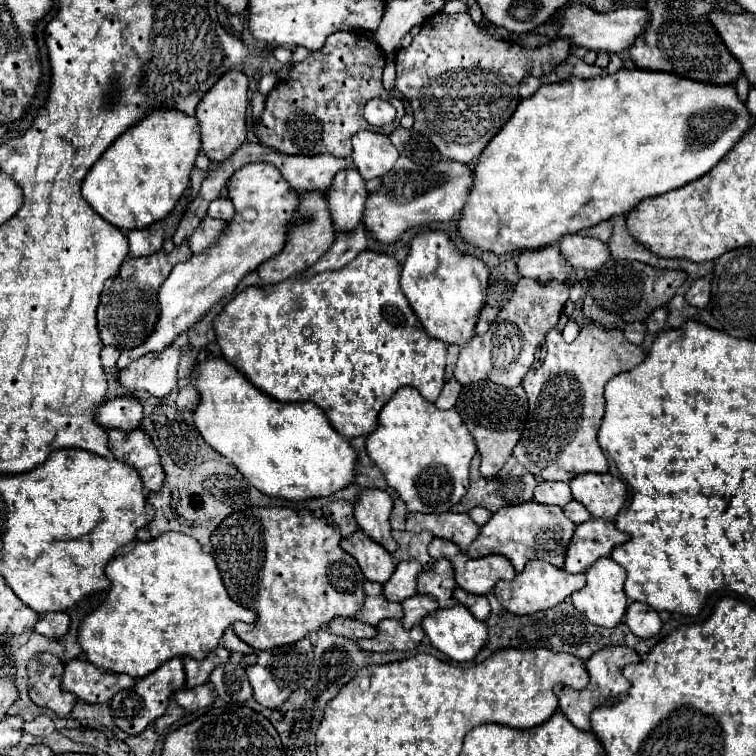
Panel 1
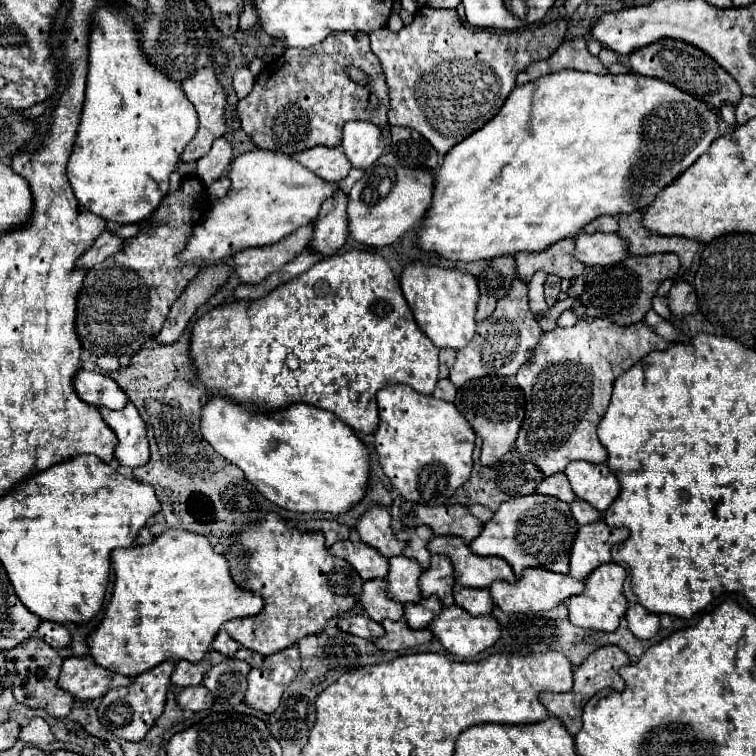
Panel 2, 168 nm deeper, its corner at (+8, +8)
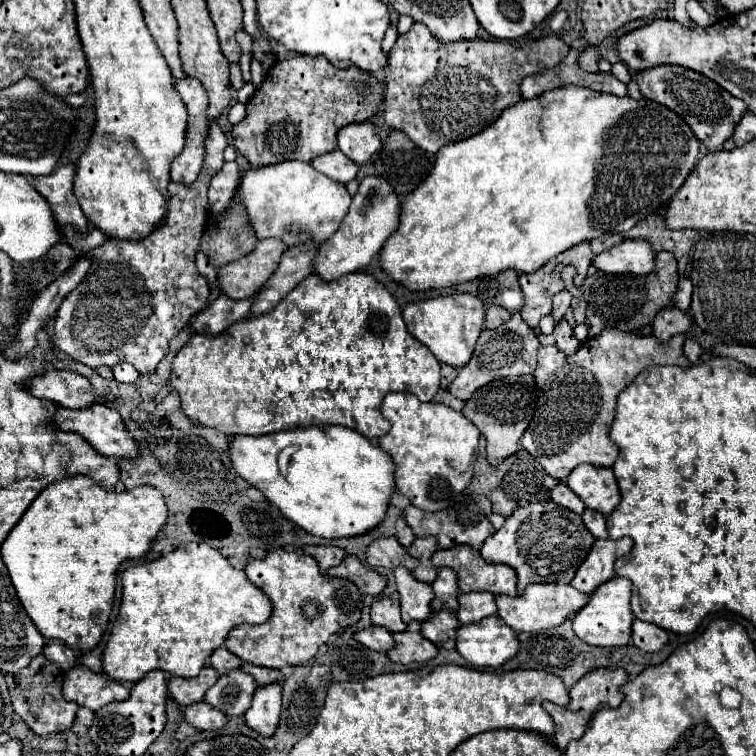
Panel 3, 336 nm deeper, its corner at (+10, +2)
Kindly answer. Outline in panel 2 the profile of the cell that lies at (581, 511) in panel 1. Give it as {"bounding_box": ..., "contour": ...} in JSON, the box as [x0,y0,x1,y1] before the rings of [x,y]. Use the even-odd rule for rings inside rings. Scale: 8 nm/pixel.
{"bounding_box":[572,498,602,526],"contour":[[[576,498],[572,504],[572,516],[576,518],[576,522],[582,526],[582,524],[590,524],[590,522],[600,522],[602,520],[602,512],[598,512],[596,508],[592,508],[588,502]]]}

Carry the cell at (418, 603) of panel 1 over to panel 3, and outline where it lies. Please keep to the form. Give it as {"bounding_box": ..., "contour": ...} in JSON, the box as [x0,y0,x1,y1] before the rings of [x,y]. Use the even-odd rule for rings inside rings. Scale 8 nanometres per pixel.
{"bounding_box":[422,610,458,648],"contour":[[[438,610],[438,612],[432,612],[432,616],[428,620],[422,622],[422,636],[426,636],[430,642],[434,642],[438,648],[454,648],[454,634],[456,634],[456,628],[458,628],[458,618],[456,618],[456,612],[452,610]]]}

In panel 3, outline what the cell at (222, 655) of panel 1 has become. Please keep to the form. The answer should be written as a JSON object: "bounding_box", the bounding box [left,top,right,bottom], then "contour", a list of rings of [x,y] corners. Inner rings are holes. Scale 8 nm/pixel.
{"bounding_box":[168,666,218,706],"contour":[[[206,666],[194,678],[178,678],[178,676],[170,678],[168,692],[180,706],[188,706],[192,702],[200,702],[206,690],[210,688],[210,684],[214,684],[216,680],[218,680],[218,672],[212,666]]]}

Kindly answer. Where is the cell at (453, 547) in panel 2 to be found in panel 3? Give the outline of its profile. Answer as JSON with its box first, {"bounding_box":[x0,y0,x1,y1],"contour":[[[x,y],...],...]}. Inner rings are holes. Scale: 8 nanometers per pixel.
{"bounding_box":[432,544,516,594],"contour":[[[458,544],[448,550],[436,550],[432,556],[436,568],[448,566],[458,576],[460,592],[492,592],[492,594],[516,594],[516,572],[506,564],[488,564],[480,552],[470,546]]]}

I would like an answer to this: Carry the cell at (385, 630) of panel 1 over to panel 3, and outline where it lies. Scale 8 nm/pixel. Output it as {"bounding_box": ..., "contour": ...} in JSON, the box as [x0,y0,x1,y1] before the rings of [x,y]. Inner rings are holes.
{"bounding_box":[388,622,438,664],"contour":[[[410,622],[406,632],[398,632],[392,634],[396,646],[388,652],[388,658],[392,662],[400,662],[400,664],[410,664],[410,662],[424,662],[436,656],[438,648],[422,638],[420,634],[420,622]]]}

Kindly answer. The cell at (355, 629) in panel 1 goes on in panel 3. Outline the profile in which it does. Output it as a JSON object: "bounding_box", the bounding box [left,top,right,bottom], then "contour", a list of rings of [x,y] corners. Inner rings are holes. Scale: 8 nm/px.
{"bounding_box":[354,626,394,652],"contour":[[[370,626],[366,630],[356,632],[354,640],[358,640],[362,646],[376,650],[376,652],[388,652],[390,648],[394,648],[392,634],[386,628],[378,628],[378,626]]]}

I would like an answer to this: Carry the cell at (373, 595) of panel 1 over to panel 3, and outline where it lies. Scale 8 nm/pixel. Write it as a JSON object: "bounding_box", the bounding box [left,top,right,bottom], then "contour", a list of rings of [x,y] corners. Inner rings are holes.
{"bounding_box":[370,592,406,632],"contour":[[[396,592],[374,600],[370,606],[370,618],[372,618],[374,626],[382,626],[390,632],[406,630],[406,624],[400,618],[400,602],[398,602]]]}

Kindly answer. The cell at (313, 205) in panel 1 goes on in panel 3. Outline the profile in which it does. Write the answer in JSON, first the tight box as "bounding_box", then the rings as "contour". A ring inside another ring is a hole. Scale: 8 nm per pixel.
{"bounding_box":[220,240,286,300],"contour":[[[258,240],[256,248],[248,256],[220,268],[220,290],[234,300],[258,294],[262,284],[266,284],[266,280],[274,274],[274,268],[278,268],[278,260],[284,250],[286,244],[282,244],[282,240]]]}

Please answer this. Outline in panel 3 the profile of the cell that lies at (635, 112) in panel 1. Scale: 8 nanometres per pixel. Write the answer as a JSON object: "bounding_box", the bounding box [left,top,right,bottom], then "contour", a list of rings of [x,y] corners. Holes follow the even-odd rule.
{"bounding_box":[382,84,700,290],"contour":[[[568,84],[568,88],[556,88],[556,90],[544,92],[542,96],[536,96],[530,100],[520,100],[518,104],[512,104],[510,108],[506,108],[506,112],[502,112],[502,116],[490,128],[482,130],[478,136],[472,136],[458,144],[448,144],[446,148],[440,148],[430,176],[402,200],[400,228],[394,232],[394,236],[390,236],[390,240],[382,248],[382,268],[390,274],[392,280],[402,282],[410,290],[448,288],[448,286],[454,286],[458,282],[466,282],[466,280],[472,280],[478,276],[492,276],[502,270],[508,270],[508,268],[516,270],[518,274],[534,272],[542,264],[546,264],[550,258],[576,246],[578,242],[592,240],[604,232],[624,234],[636,222],[640,222],[648,214],[656,212],[658,208],[666,206],[668,200],[676,194],[676,190],[684,184],[686,176],[696,166],[698,150],[700,150],[700,142],[696,140],[694,132],[690,132],[690,126],[682,120],[682,116],[674,114],[672,110],[666,110],[666,106],[662,106],[654,100],[648,100],[648,98],[640,98],[640,100],[634,100],[630,96],[620,98],[614,94],[602,94],[602,92],[586,90],[582,86]],[[606,158],[608,158],[608,168],[604,168],[604,178],[598,178],[598,168],[606,162]]]}

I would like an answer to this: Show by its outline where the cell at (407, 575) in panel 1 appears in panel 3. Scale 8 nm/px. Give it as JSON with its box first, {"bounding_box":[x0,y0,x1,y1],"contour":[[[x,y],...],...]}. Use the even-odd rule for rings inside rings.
{"bounding_box":[394,566,434,624],"contour":[[[398,566],[394,570],[396,586],[400,594],[400,608],[402,608],[402,620],[408,624],[412,620],[426,620],[430,618],[430,600],[434,598],[432,586],[422,584],[412,576],[412,572],[404,566]]]}

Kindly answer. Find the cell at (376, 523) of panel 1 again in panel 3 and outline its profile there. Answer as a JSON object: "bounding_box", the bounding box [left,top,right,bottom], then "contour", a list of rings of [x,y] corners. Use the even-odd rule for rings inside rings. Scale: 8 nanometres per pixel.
{"bounding_box":[366,536,406,570],"contour":[[[380,536],[366,548],[366,562],[372,568],[384,566],[394,570],[404,562],[404,558],[406,558],[406,550],[404,546],[398,544],[394,536]]]}

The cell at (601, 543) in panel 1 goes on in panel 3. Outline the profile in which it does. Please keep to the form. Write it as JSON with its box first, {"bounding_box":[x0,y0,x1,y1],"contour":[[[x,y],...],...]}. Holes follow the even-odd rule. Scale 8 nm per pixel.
{"bounding_box":[570,538,632,594],"contour":[[[630,538],[618,540],[596,540],[594,548],[590,548],[590,556],[580,564],[574,580],[570,582],[576,590],[584,594],[592,594],[594,588],[612,580],[614,574],[614,560],[628,554],[632,550]]]}

